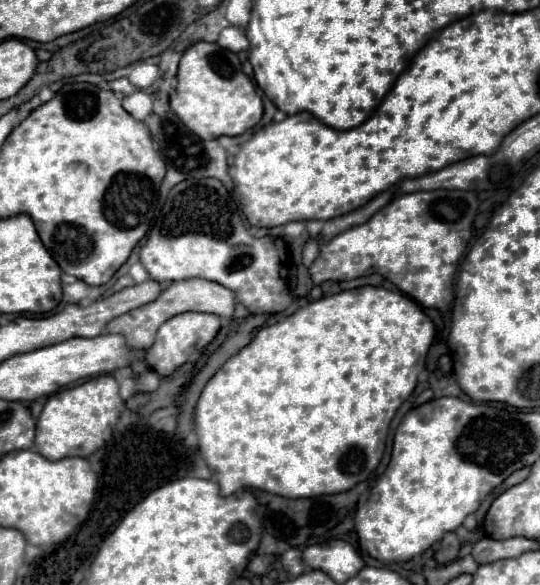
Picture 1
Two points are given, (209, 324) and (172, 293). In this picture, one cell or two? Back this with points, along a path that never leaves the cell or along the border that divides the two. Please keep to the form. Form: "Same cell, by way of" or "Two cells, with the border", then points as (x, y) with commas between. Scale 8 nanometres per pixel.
Two cells, with the border (146, 350), (153, 346), (159, 327), (167, 319), (171, 319), (175, 315), (187, 313), (187, 311), (196, 311), (214, 313), (223, 320)

